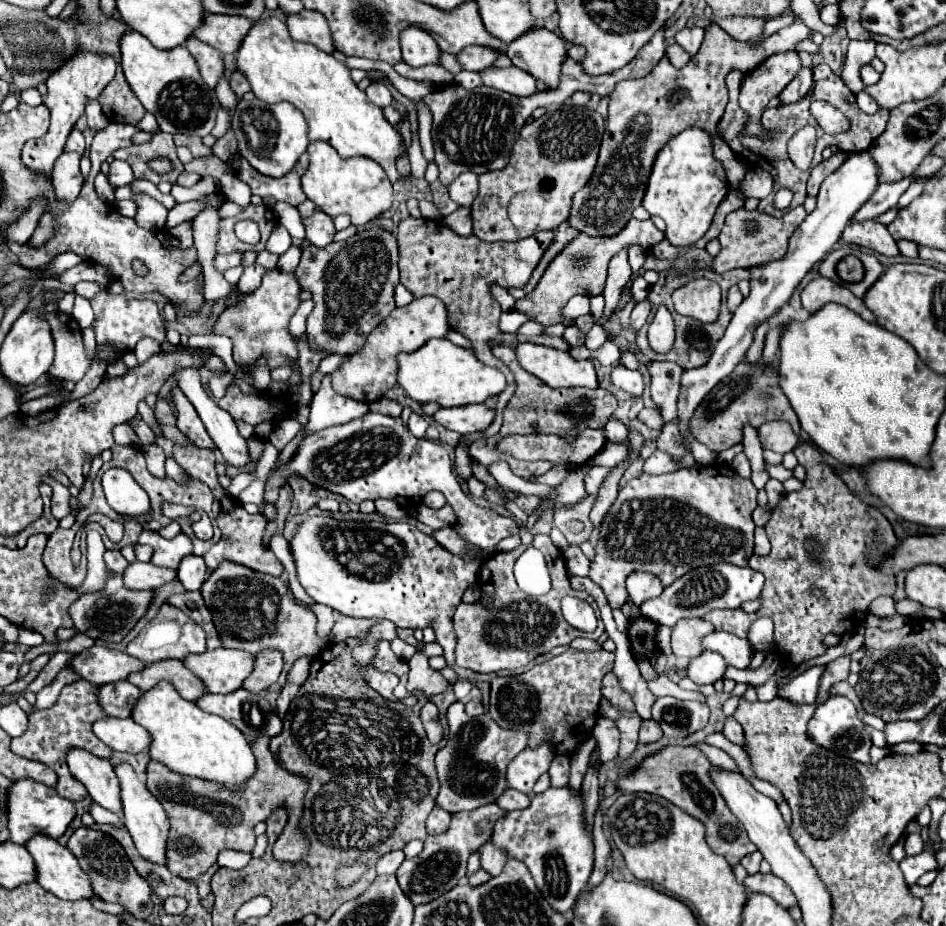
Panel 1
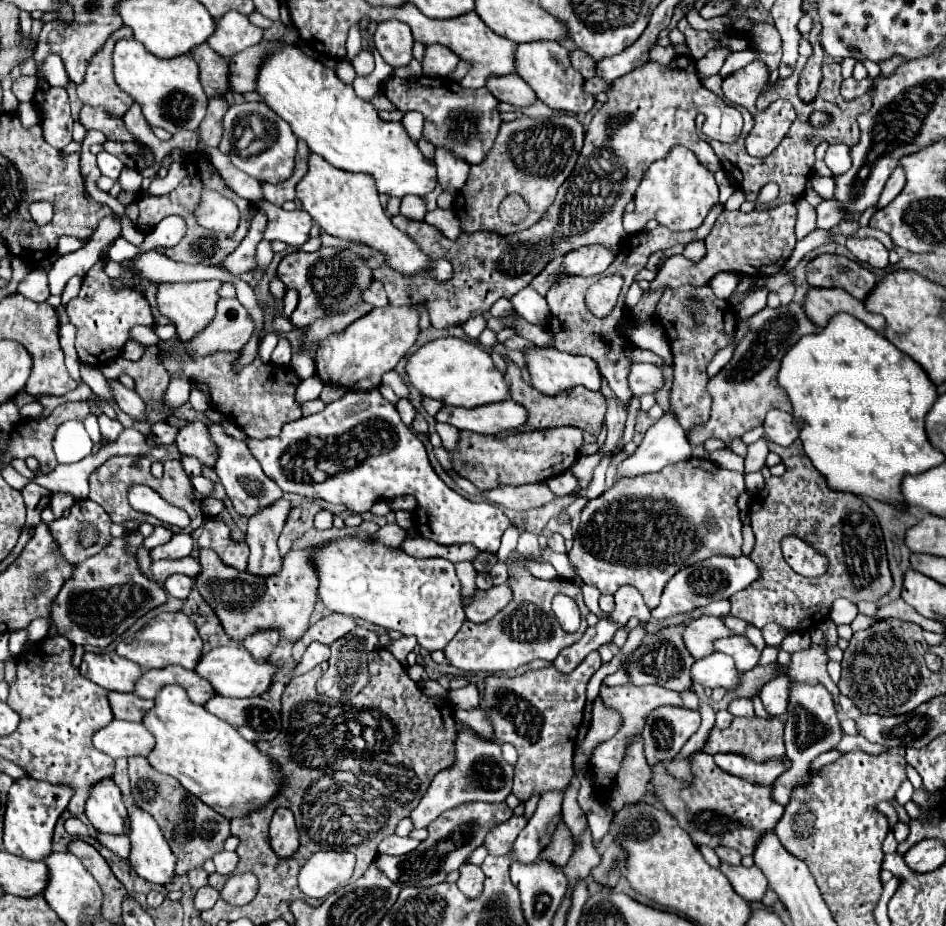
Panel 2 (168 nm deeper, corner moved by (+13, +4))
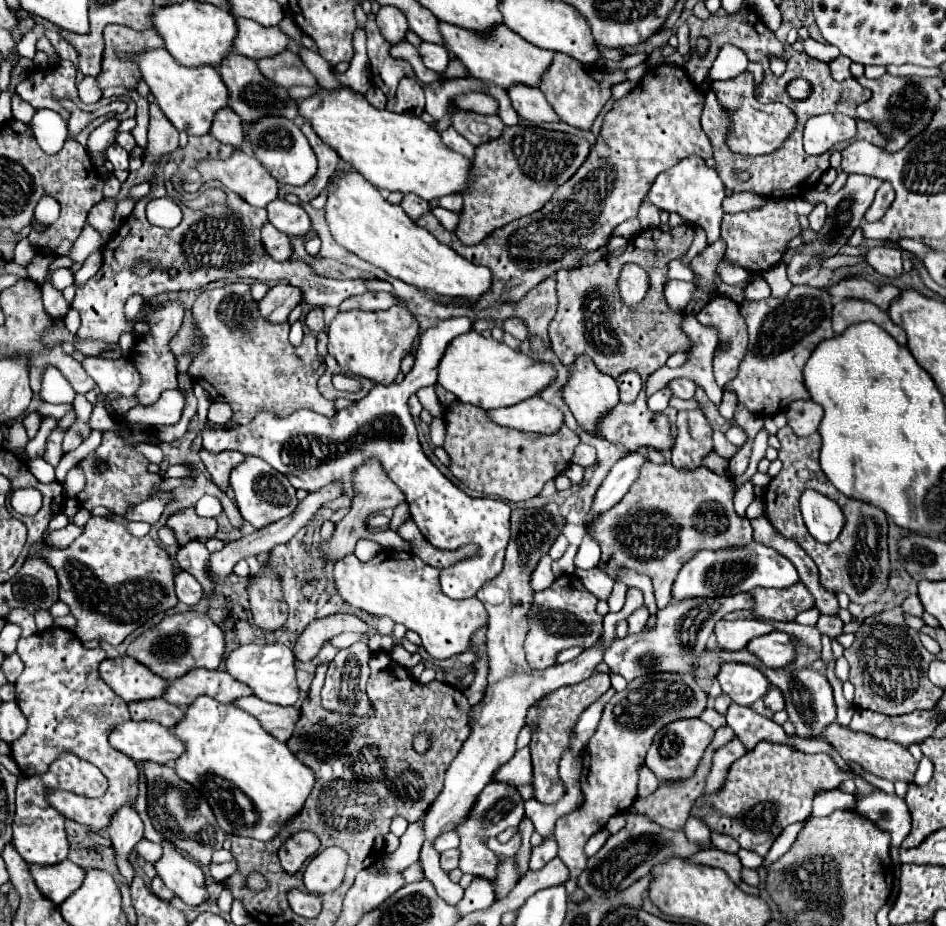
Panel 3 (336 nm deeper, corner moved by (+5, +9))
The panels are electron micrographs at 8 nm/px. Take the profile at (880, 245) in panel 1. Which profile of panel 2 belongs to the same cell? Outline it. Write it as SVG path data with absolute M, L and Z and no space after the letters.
M848 239L846 247L860 261L876 269L888 267L888 249L876 239Z

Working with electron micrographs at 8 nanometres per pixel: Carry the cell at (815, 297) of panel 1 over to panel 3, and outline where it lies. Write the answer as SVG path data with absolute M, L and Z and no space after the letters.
M846 298L838 304L834 304L832 310L832 326L836 334L842 334L850 324L854 322L874 322L878 326L882 326L894 340L898 340L898 344L906 344L906 334L902 328L898 328L890 316L886 312L882 312L878 306L866 302L866 300L858 300L858 298Z

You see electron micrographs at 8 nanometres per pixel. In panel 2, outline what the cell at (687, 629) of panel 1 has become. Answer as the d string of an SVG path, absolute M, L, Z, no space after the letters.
M704 615L686 627L684 643L694 659L702 659L702 657L708 657L710 653L716 651L714 641L724 639L724 637L732 637L732 635L734 633L724 625L722 619Z

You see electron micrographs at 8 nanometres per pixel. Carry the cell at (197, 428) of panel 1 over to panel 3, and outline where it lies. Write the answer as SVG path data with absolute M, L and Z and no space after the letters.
M200 448L198 452L202 464L206 466L206 470L210 472L212 480L222 488L226 490L230 484L228 484L228 476L230 476L230 470L234 464L240 464L244 460L244 456L240 452L234 452L234 450L224 450L224 452L208 452L206 448Z

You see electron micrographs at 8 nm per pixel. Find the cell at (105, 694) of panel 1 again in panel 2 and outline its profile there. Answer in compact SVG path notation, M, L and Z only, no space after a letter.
M110 693L110 707L116 719L142 721L142 717L150 707L154 707L154 703L140 699L136 693Z

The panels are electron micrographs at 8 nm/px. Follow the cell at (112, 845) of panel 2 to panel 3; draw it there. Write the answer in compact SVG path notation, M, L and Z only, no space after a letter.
M144 838L144 840L140 840L140 842L136 844L134 852L136 852L138 856L142 856L144 860L148 860L148 862L154 864L154 860L158 860L158 856L160 856L160 844L150 842L150 840Z

